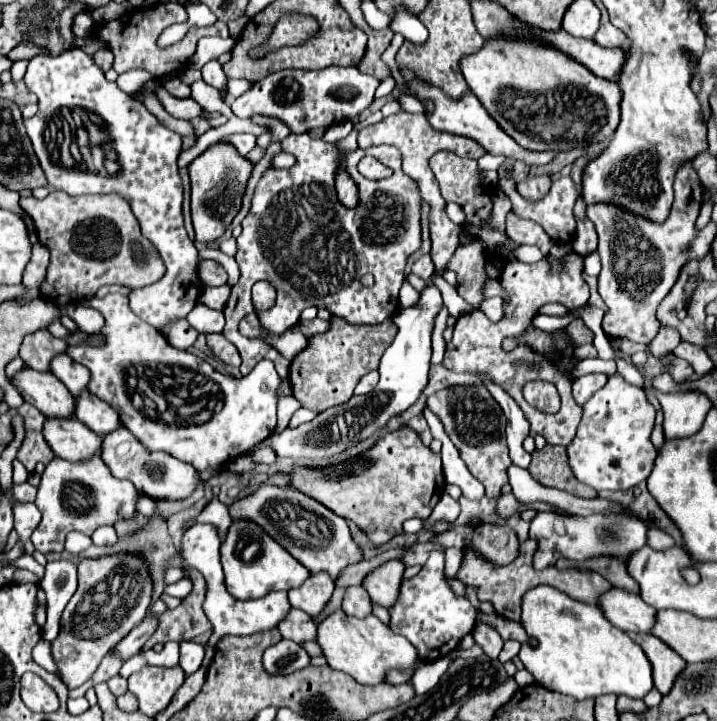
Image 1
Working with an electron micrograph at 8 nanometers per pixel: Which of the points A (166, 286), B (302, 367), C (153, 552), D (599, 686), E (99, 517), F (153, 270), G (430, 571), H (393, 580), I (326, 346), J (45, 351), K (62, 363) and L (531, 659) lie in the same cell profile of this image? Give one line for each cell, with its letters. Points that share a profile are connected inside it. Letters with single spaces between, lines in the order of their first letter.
A
B I
C
D L
E
F
G
H
J
K

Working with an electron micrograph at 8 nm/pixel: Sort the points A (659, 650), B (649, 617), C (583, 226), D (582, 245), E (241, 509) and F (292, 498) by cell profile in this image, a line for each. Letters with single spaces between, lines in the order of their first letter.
A
B
C D
E F

